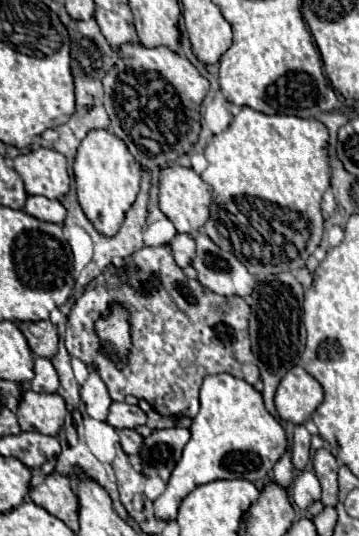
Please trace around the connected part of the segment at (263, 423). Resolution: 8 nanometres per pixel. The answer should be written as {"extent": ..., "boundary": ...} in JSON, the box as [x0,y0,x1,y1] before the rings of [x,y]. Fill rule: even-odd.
{"extent":[154,374,286,520],"boundary":[[[230,374],[206,376],[200,386],[200,412],[192,420],[190,440],[162,496],[154,500],[154,516],[158,520],[176,520],[180,502],[200,484],[220,478],[246,478],[250,482],[264,480],[272,466],[286,452],[286,432],[280,422],[264,408],[262,394],[248,382]]]}

